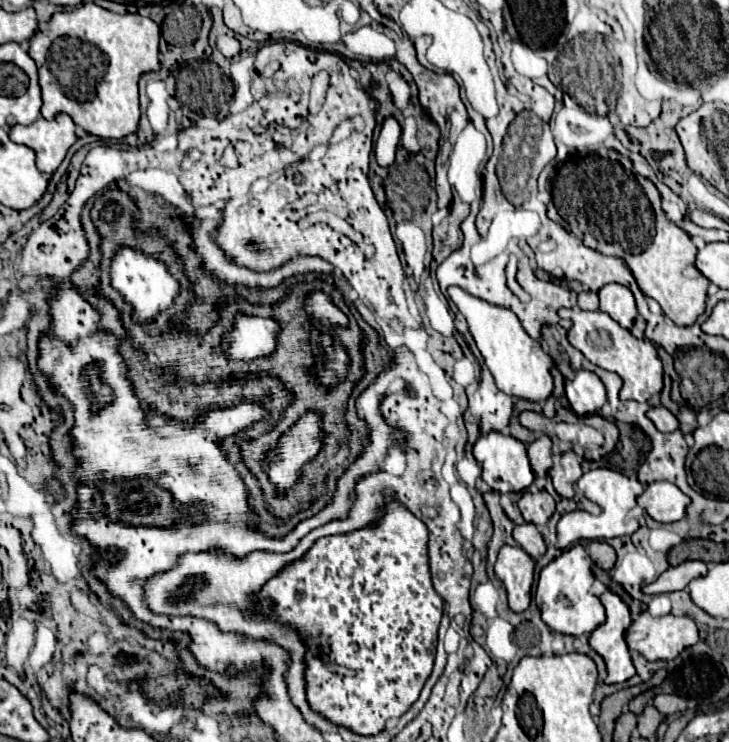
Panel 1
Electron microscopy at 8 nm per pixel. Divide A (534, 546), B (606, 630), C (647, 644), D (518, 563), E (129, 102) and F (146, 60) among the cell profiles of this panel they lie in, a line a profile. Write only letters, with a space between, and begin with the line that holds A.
A
B
C
D
E F

